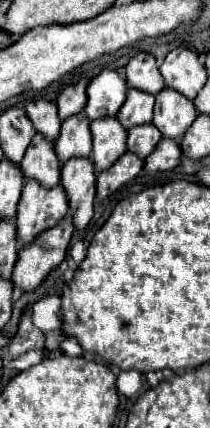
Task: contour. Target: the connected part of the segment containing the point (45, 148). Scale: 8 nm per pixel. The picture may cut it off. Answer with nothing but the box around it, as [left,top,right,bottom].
[20,133,60,187]

